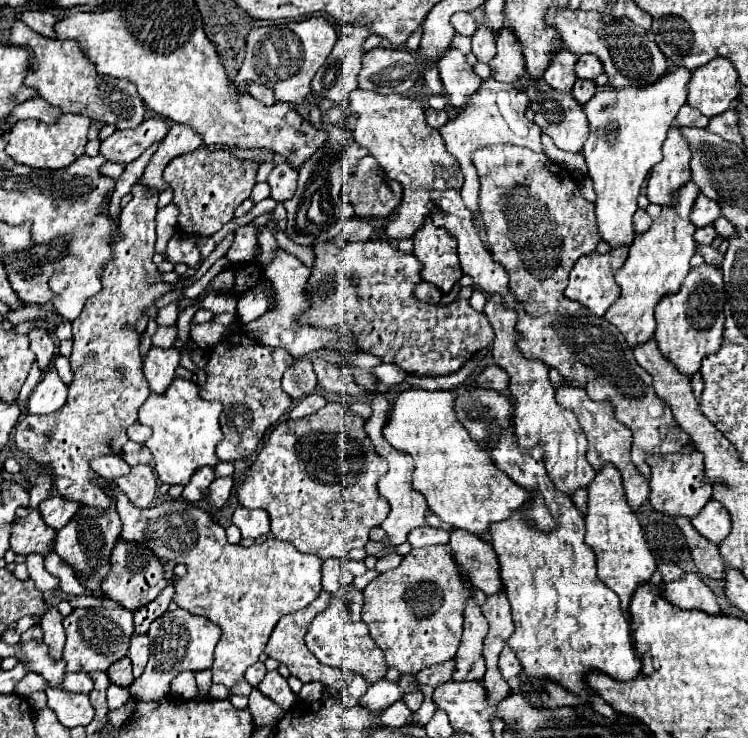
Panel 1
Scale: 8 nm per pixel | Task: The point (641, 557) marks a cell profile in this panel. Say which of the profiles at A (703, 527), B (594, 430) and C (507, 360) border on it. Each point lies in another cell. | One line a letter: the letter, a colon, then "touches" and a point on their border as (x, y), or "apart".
A: apart
B: touches (622, 485)
C: touches (591, 481)

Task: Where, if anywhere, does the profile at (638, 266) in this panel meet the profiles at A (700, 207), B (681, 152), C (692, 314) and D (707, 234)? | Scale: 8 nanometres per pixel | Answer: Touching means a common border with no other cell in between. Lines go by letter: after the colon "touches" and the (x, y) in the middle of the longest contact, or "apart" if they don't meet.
A: touches (691, 211)
B: touches (675, 194)
C: touches (666, 296)
D: touches (693, 236)

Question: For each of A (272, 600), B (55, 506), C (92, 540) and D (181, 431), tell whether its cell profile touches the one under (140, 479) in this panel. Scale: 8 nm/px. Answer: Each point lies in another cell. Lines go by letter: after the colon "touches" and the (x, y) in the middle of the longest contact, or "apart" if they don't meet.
A: touches (129, 497)
B: apart
C: apart
D: touches (155, 474)

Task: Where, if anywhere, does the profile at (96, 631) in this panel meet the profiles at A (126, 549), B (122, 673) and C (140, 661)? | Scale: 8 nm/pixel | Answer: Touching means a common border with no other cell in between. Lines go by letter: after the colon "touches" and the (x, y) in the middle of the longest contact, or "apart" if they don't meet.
A: touches (126, 608)
B: touches (115, 662)
C: touches (129, 645)

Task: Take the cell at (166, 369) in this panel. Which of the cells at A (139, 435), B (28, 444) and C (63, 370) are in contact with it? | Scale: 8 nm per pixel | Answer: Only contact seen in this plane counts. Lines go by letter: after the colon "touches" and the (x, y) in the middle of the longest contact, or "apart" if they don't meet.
A: apart
B: touches (145, 378)
C: apart

